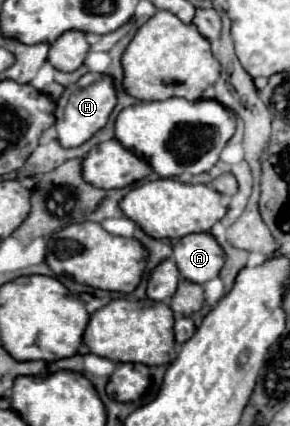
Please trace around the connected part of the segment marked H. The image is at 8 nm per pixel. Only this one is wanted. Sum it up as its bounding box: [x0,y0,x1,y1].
[54,73,116,147]

